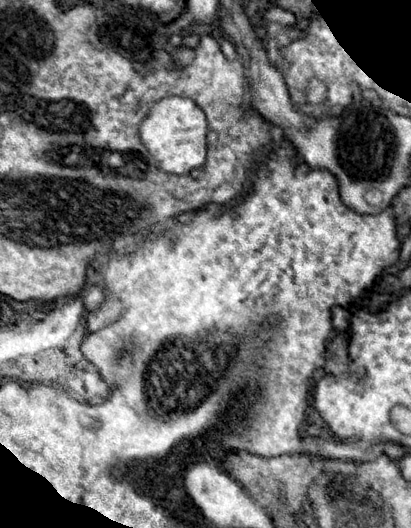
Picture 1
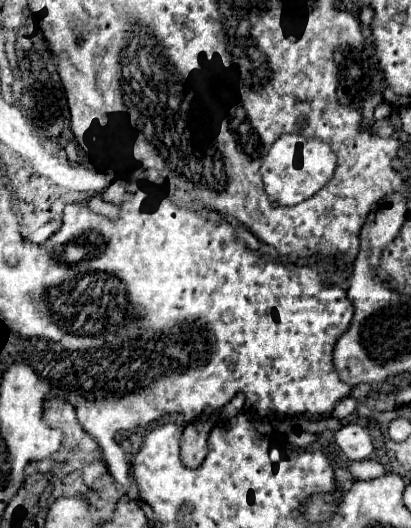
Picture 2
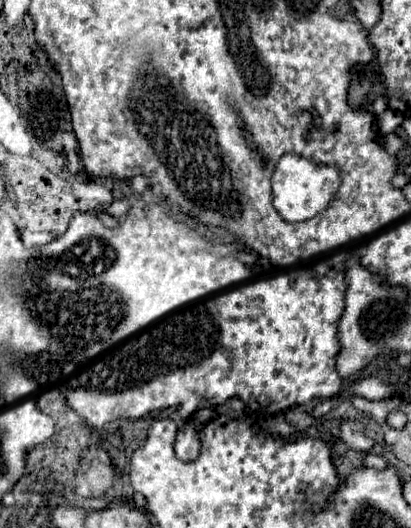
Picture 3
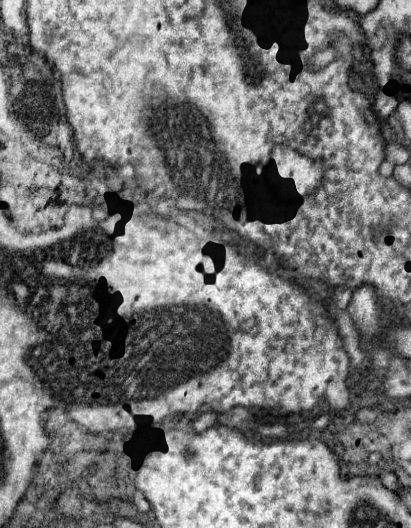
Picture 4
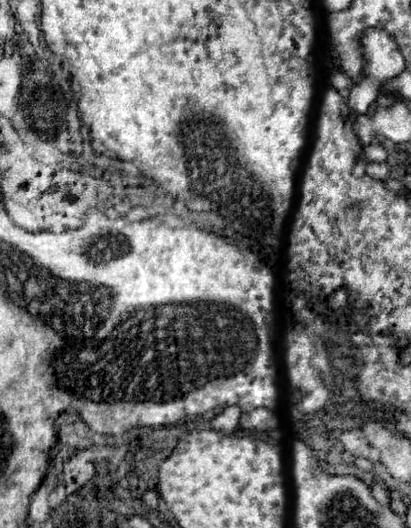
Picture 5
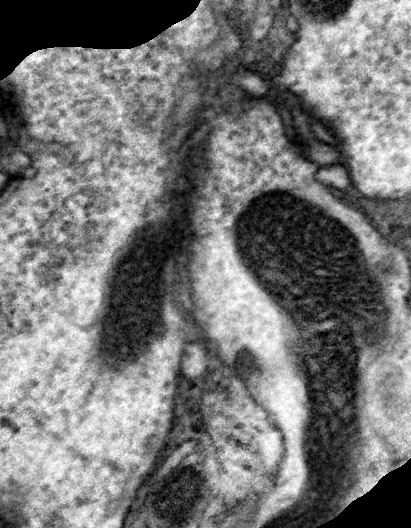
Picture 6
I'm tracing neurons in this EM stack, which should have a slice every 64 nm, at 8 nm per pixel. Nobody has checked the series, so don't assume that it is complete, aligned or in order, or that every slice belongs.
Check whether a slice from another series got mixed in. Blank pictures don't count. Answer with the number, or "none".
none

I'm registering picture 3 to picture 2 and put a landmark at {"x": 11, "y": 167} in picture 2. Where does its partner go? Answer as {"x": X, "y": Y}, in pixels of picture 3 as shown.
{"x": 14, "y": 173}

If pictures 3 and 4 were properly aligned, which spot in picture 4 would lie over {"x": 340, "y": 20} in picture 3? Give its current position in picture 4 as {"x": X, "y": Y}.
{"x": 336, "y": 12}

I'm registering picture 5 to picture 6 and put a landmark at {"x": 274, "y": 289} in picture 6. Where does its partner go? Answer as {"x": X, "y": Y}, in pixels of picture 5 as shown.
{"x": 162, "y": 307}

